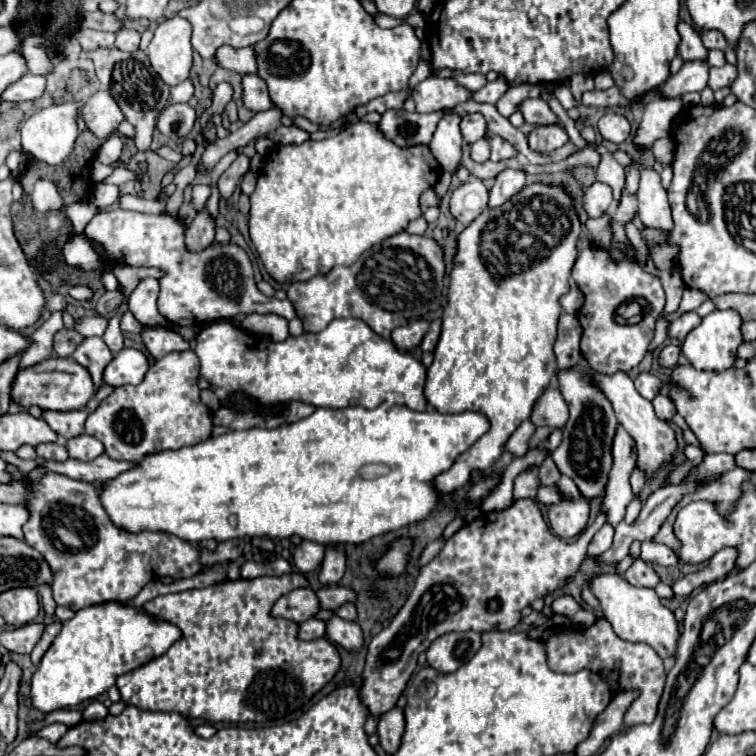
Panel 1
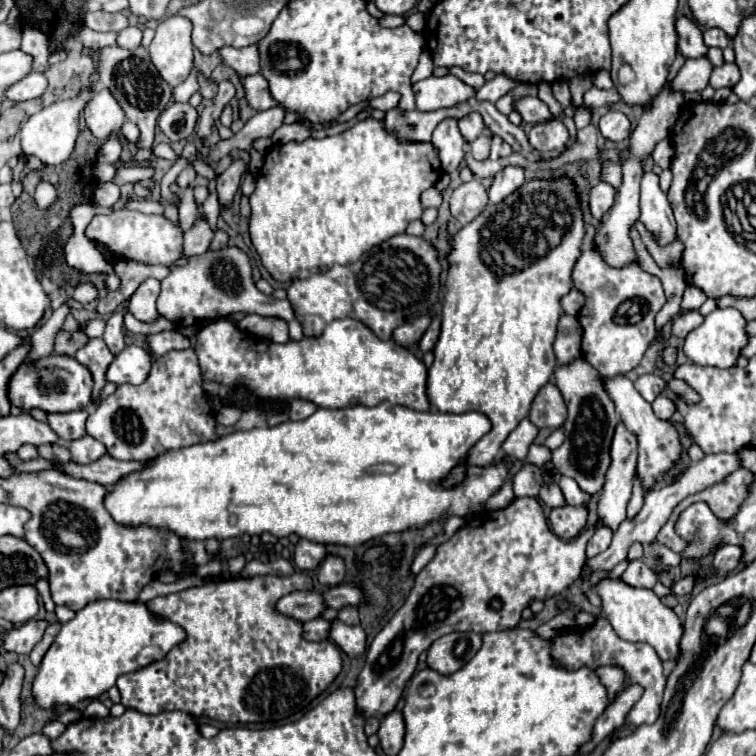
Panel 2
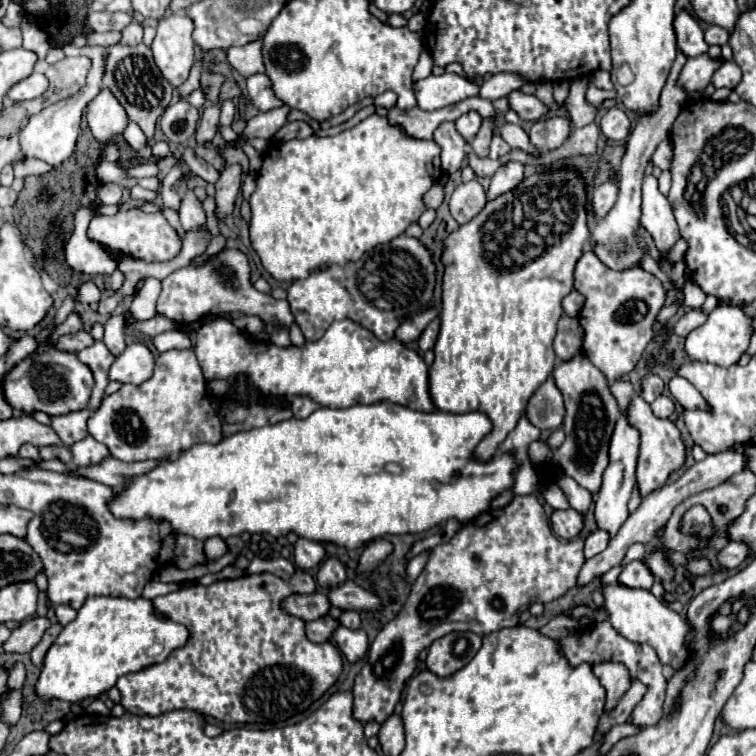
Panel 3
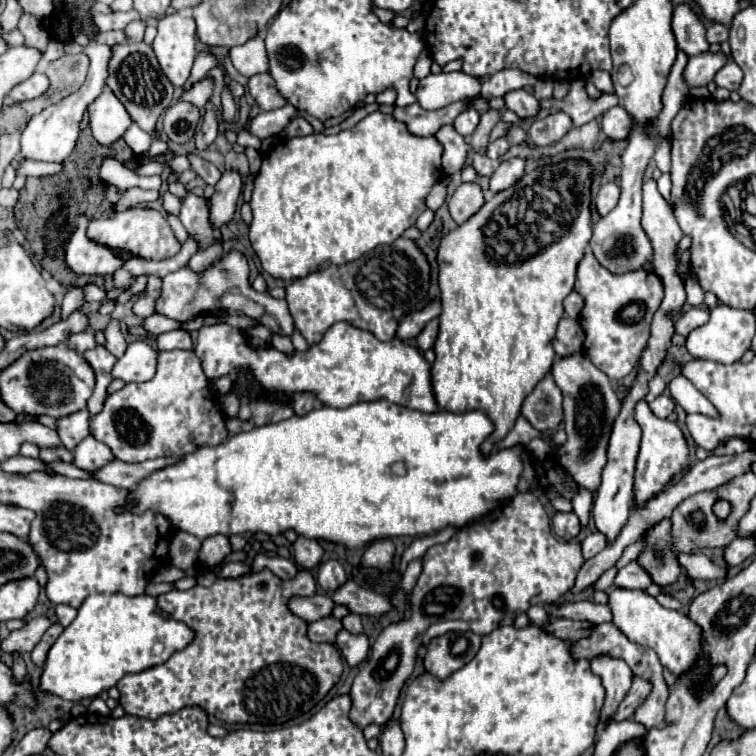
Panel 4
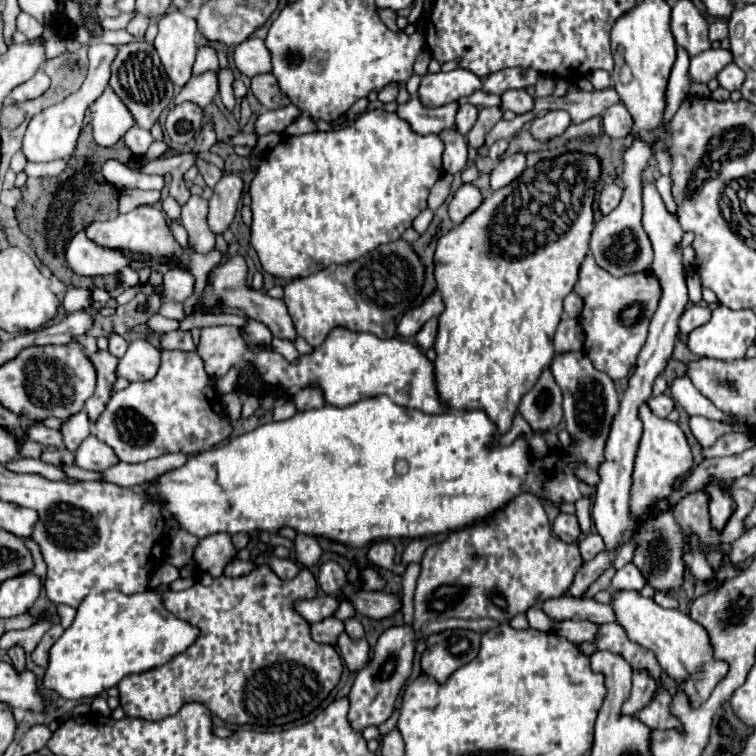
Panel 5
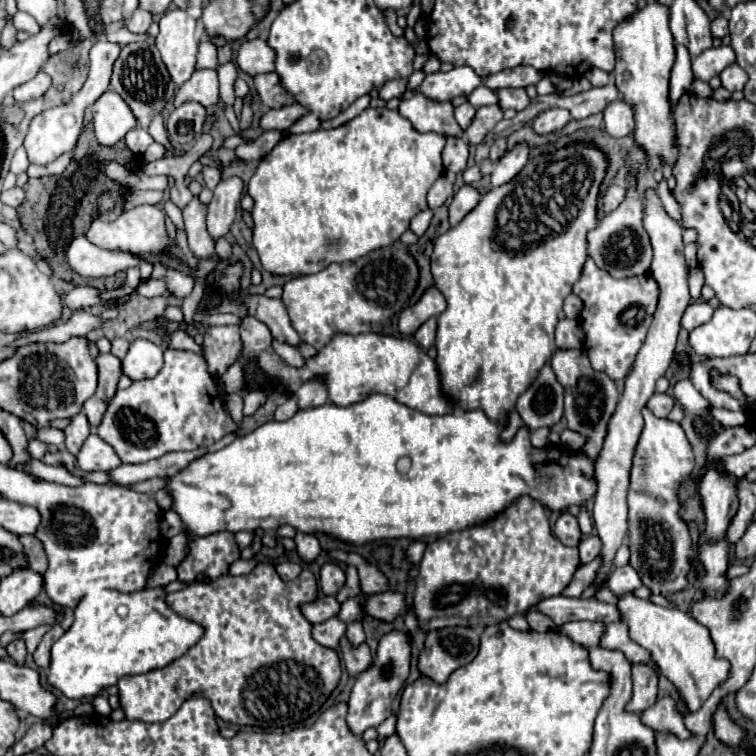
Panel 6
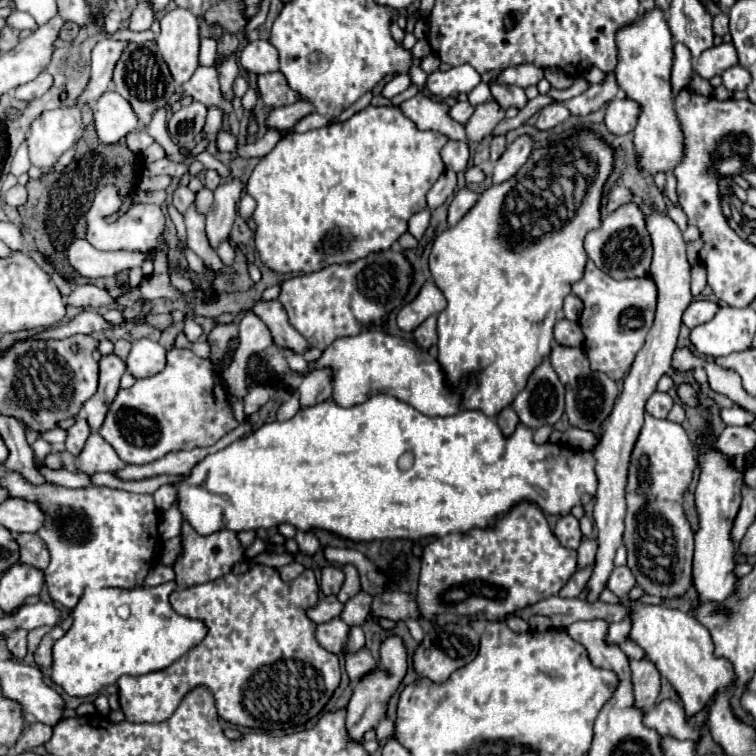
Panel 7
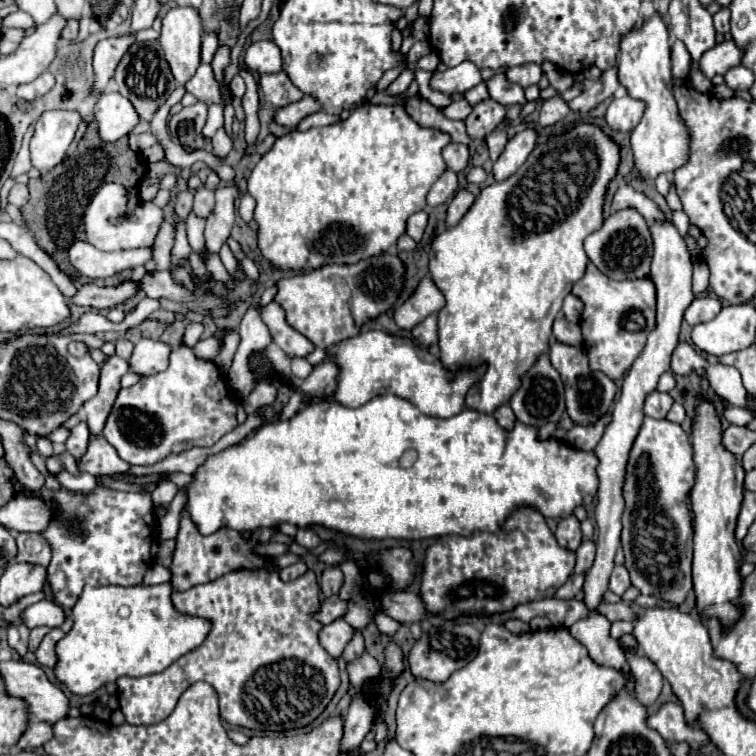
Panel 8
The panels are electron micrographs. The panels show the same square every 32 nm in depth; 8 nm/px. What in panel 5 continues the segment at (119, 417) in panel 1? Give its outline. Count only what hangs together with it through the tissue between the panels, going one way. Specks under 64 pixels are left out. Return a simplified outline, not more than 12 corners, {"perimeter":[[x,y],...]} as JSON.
{"perimeter":[[196,352],[110,396],[92,424],[122,462],[212,448],[232,428]]}

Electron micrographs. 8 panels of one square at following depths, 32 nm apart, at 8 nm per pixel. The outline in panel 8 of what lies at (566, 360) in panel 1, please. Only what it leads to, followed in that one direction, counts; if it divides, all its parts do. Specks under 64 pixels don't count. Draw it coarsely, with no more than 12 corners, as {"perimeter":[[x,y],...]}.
{"perimeter":[[556,318],[554,338],[568,346],[582,346],[580,326]]}

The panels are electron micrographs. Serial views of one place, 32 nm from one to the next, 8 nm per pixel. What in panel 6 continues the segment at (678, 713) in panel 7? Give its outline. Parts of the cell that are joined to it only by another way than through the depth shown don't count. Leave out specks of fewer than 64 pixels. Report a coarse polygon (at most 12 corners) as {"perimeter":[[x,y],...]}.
{"perimeter":[[670,696],[640,712],[656,732],[688,738],[680,712]]}

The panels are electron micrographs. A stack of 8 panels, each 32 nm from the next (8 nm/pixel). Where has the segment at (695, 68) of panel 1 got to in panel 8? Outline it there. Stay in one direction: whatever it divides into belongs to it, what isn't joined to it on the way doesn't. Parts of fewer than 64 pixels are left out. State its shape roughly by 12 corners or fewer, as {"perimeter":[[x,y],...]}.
{"perimeter":[[728,40],[704,52],[698,70],[706,78],[740,64]]}

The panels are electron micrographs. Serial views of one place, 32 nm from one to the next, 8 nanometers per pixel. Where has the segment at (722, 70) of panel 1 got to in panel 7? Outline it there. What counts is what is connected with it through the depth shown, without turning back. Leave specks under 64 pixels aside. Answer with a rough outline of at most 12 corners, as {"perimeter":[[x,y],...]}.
{"perimeter":[[738,64],[722,72],[722,84],[732,92],[748,86],[748,72]]}

